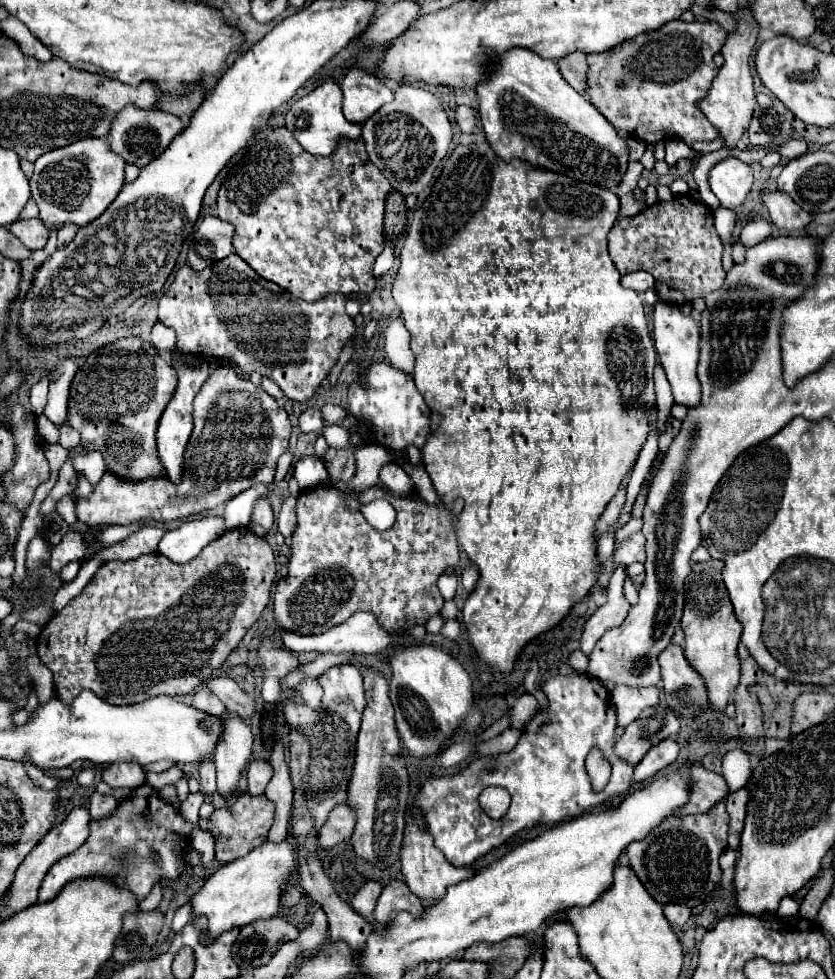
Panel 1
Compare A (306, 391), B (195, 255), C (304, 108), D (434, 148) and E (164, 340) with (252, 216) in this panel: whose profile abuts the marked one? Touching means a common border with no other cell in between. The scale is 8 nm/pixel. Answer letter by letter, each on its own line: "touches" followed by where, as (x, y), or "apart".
A: touches (282, 287)
B: touches (230, 224)
C: touches (307, 150)
D: touches (374, 164)
E: apart

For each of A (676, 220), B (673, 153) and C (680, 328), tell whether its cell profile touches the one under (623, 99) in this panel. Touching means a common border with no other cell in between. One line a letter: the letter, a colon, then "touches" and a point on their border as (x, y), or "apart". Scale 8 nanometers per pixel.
A: apart
B: touches (680, 140)
C: apart

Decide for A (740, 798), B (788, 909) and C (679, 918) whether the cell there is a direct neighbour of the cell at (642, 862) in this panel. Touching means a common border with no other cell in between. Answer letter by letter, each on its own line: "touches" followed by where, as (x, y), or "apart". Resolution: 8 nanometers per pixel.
A: touches (729, 822)
B: apart
C: touches (678, 903)

